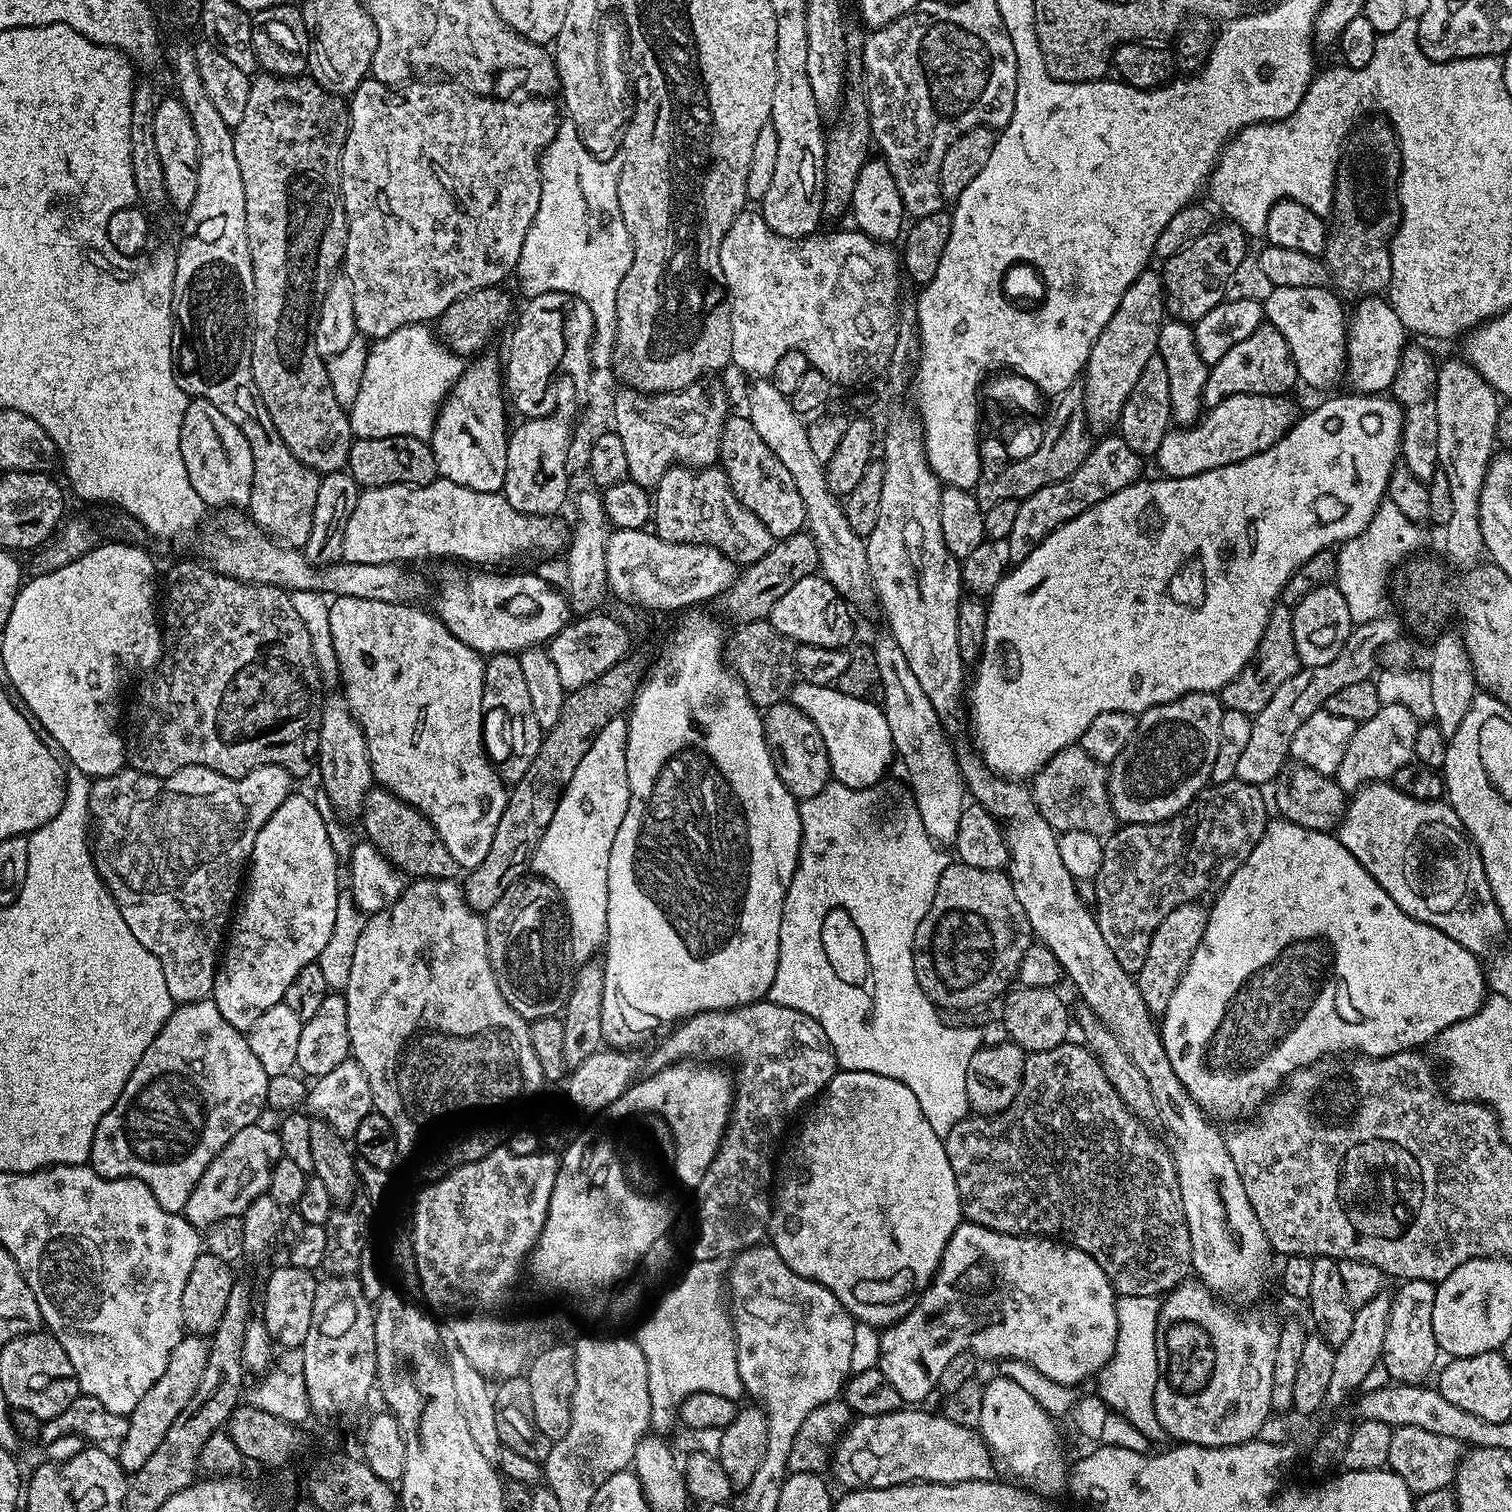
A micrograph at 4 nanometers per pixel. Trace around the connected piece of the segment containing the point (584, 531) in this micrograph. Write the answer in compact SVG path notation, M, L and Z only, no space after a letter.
M599 491L584 492L576 500L576 529L571 529L568 552L568 588L566 595L569 605L576 614L592 614L609 595L606 574L606 546L610 525L604 509L604 497Z

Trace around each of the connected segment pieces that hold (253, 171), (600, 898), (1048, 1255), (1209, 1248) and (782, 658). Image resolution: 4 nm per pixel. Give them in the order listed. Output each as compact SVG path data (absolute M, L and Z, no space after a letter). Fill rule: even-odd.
M260 74L252 80L250 86L250 98L246 98L246 111L242 114L242 122L238 122L238 126L232 133L234 138L234 154L238 158L238 170L242 170L242 186L246 194L246 234L248 235L248 245L250 246L250 258L252 259L252 269L254 270L254 290L256 295L252 297L252 322L254 327L251 329L250 335L252 338L252 381L258 390L258 394L262 398L262 402L266 406L266 410L270 410L270 418L274 418L274 430L278 430L278 434L282 434L282 442L286 442L286 446L294 454L294 458L298 458L298 462L302 462L308 468L313 468L317 474L325 472L341 471L348 463L348 455L350 454L350 446L353 442L352 427L348 421L348 412L342 405L338 404L334 393L330 388L330 378L327 377L327 366L318 354L318 350L314 346L314 330L316 329L316 315L322 306L322 298L326 298L326 290L330 286L332 277L337 275L338 269L341 267L344 259L344 243L348 237L348 215L345 213L344 199L341 192L341 172L340 172L340 155L344 149L346 142L346 134L348 133L348 110L349 105L345 103L341 97L332 95L331 92L325 90L322 86L318 86L316 81L309 78L307 75L302 76L273 76L271 74Z
M617 718L602 726L602 730L593 738L590 750L586 750L582 762L578 762L574 778L570 778L568 785L561 791L554 818L550 818L550 826L546 826L542 842L532 859L531 871L543 880L549 880L564 899L564 906L568 909L568 924L572 927L572 954L580 962L593 959L603 949L608 934L606 902L610 846L614 846L614 834L618 834L618 826L622 826L622 818L626 818L628 809L628 779L624 753L627 737L627 719Z
M961 1222L954 1230L950 1242L946 1242L946 1250L942 1254L936 1277L932 1279L931 1284L919 1293L911 1310L897 1324L888 1325L879 1333L878 1340L886 1340L886 1334L890 1334L890 1330L892 1332L892 1377L890 1380L914 1378L916 1356L930 1356L938 1366L940 1364L946 1366L946 1362L950 1362L950 1358L956 1356L956 1348L969 1352L972 1349L972 1340L980 1340L980 1332L988 1332L988 1316L1028 1316L1028 1356L1036 1356L1036 1368L1040 1369L1042 1374L1046 1374L1054 1382L1063 1384L1076 1386L1079 1385L1080 1376L1095 1377L1098 1370L1103 1368L1106 1361L1111 1358L1112 1345L1118 1342L1118 1314L1114 1311L1114 1289L1111 1282L1104 1279L1102 1266L1098 1266L1094 1258L1086 1254L1086 1250L1066 1246L1064 1241L1055 1238L1017 1238L1001 1232L978 1230L975 1224ZM908 1340L914 1340L914 1348L908 1348Z
M971 755L959 757L960 775L964 777L971 799L1000 821L1004 829L1004 838L1008 841L1006 871L1018 902L1022 902L1022 910L1026 910L1033 937L1046 945L1054 958L1058 958L1063 975L1067 979L1069 976L1073 986L1080 991L1080 996L1084 999L1081 1001L1111 1030L1114 1038L1122 1042L1122 1050L1130 1054L1130 1062L1134 1062L1134 1066L1142 1070L1146 1083L1150 1085L1150 1094L1154 1094L1159 1123L1164 1123L1165 1130L1172 1135L1170 1151L1172 1159L1176 1161L1182 1206L1190 1230L1192 1272L1198 1277L1199 1283L1205 1284L1211 1292L1225 1301L1244 1300L1247 1296L1254 1295L1268 1280L1274 1253L1258 1222L1258 1214L1254 1214L1254 1206L1250 1206L1250 1198L1246 1198L1246 1186L1242 1186L1242 1178L1238 1178L1238 1166L1234 1158L1230 1158L1230 1150L1224 1141L1225 1133L1215 1128L1217 1125L1190 1098L1186 1086L1182 1086L1178 1074L1174 1074L1174 1066L1170 1066L1170 1058L1166 1058L1166 1046L1160 1037L1159 1027L1154 1023L1154 1014L1142 1002L1142 994L1133 973L1122 970L1122 966L1118 966L1118 958L1114 958L1110 946L1106 946L1106 938L1102 938L1102 930L1093 909L1089 905L1087 908L1080 901L1080 892L1076 889L1079 888L1077 881L1072 879L1070 870L1066 870L1062 854L1058 854L1058 834L1046 822L1046 818L1042 818L1031 791L1023 783L989 772L979 755Z
M767 619L740 624L737 632L727 637L726 659L733 672L746 686L750 698L761 710L785 703L786 697L798 680L796 674L797 645L786 639Z

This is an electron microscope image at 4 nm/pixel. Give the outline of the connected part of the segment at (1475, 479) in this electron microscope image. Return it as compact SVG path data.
M1463 358L1448 360L1439 365L1436 374L1436 401L1438 402L1438 458L1439 471L1446 474L1450 482L1450 522L1443 525L1444 556L1443 559L1459 570L1471 570L1481 563L1480 556L1485 555L1482 526L1478 514L1478 502L1482 494L1482 482L1486 478L1488 464L1492 461L1494 449L1497 447L1496 423L1502 404L1496 391L1492 389L1480 375L1472 369L1472 365Z

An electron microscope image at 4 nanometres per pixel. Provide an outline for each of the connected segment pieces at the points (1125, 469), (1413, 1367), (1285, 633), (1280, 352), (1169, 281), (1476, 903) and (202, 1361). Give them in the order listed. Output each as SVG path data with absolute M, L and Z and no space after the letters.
M1108 434L1097 439L1092 445L1092 451L1062 482L1054 482L1050 486L1042 486L1034 494L1020 501L1018 514L1014 517L1014 526L1008 535L1008 559L1012 562L1025 560L1037 544L1042 543L1058 526L1078 518L1086 510L1090 510L1095 504L1101 504L1110 494L1118 494L1118 490L1126 490L1126 486L1135 484L1145 475L1145 461L1119 434Z
M1406 1280L1399 1285L1392 1298L1390 1322L1386 1326L1386 1342L1382 1365L1389 1378L1397 1384L1420 1384L1437 1367L1436 1356L1441 1355L1434 1338L1434 1294L1436 1284L1430 1280Z
M1280 602L1268 616L1264 637L1256 653L1252 655L1251 662L1225 688L1220 689L1220 702L1227 710L1242 710L1242 714L1254 717L1269 705L1270 698L1277 693L1282 684L1298 674L1300 669L1302 665L1298 658L1298 646L1294 646L1292 609Z
M1265 322L1250 334L1250 338L1232 346L1225 357L1211 365L1204 391L1204 403L1211 408L1238 394L1283 395L1294 384L1297 385L1298 379L1298 371L1285 338L1273 325Z
M1231 222L1219 224L1192 241L1180 253L1163 261L1164 306L1173 320L1195 325L1196 321L1210 314L1214 306L1224 303L1226 282L1230 282L1230 274L1234 274L1234 269L1246 259L1243 230Z
M1390 782L1365 784L1349 799L1338 835L1346 850L1358 858L1360 865L1375 878L1382 890L1386 890L1386 894L1390 894L1390 898L1394 898L1407 916L1426 926L1434 926L1434 930L1442 930L1446 938L1454 938L1458 946L1466 946L1466 950L1471 952L1491 953L1497 947L1495 944L1506 931L1506 925L1498 910L1498 902L1494 902L1490 882L1486 882L1480 851L1464 831L1451 804L1444 800L1422 802L1410 798Z
M185 1335L183 1340L174 1346L174 1350L168 1359L166 1370L162 1373L162 1378L146 1390L146 1395L142 1397L142 1402L134 1406L131 1416L128 1417L128 1429L126 1438L118 1445L118 1459L120 1465L124 1467L125 1473L133 1474L140 1471L150 1458L154 1450L158 1449L162 1440L169 1433L170 1426L174 1423L174 1418L181 1414L186 1404L194 1398L194 1392L202 1379L202 1372L206 1368L209 1341L203 1336Z

